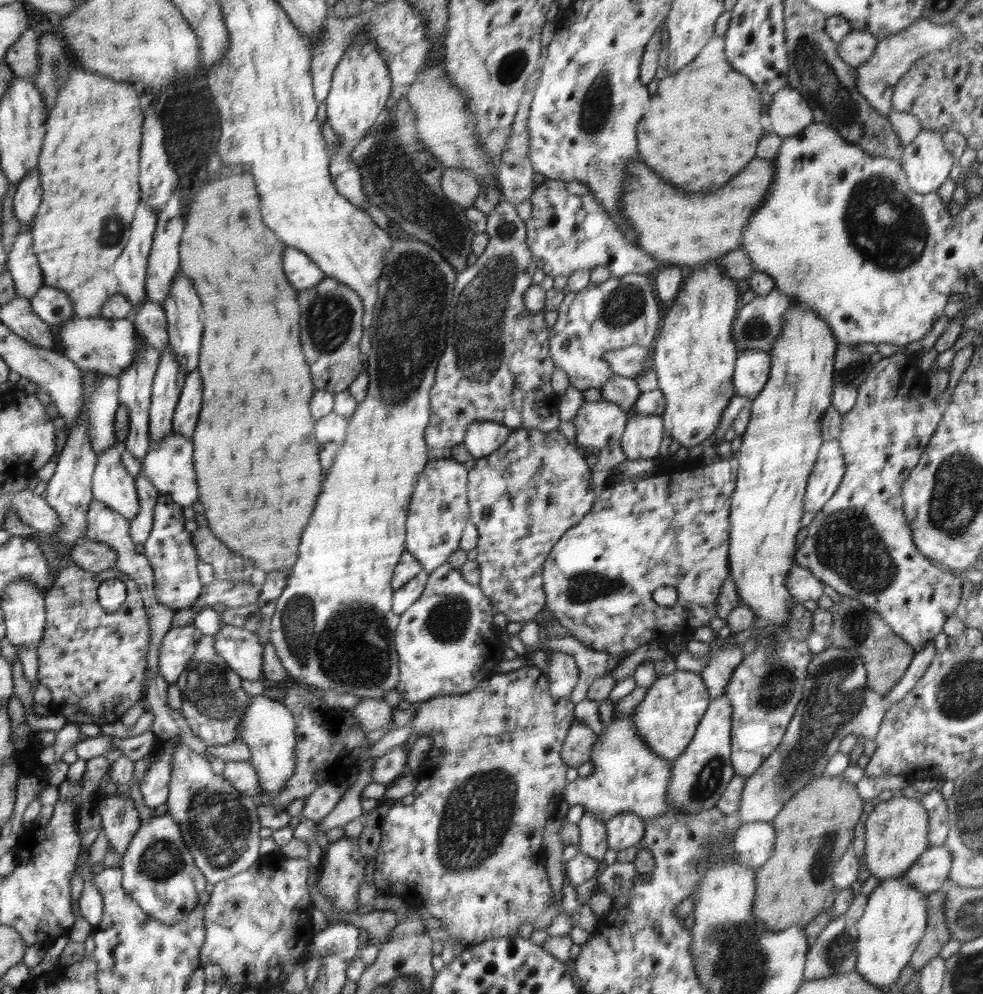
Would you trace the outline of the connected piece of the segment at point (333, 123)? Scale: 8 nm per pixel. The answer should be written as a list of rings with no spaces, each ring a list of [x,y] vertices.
[[[363,30],[355,36],[348,50],[344,51],[332,75],[331,87],[324,102],[326,120],[330,128],[340,135],[341,146],[345,152],[352,150],[369,134],[370,127],[379,120],[378,115],[385,110],[391,96],[390,71],[384,57],[376,48],[367,36],[367,30]]]

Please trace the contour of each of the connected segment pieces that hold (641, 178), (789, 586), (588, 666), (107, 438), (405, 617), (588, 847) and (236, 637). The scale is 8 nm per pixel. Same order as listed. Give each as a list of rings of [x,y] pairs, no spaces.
[[[754,158],[720,190],[708,196],[686,196],[686,192],[662,182],[660,176],[656,176],[646,164],[634,162],[628,164],[628,176],[620,187],[616,208],[630,228],[638,232],[638,246],[660,260],[663,266],[694,266],[712,262],[732,250],[740,249],[744,225],[768,195],[774,181],[774,171],[774,158],[766,162]]]
[[[792,563],[785,581],[786,589],[794,601],[804,603],[806,600],[817,601],[823,595],[823,585],[816,579],[812,571],[806,567]]]
[[[573,636],[552,637],[546,639],[546,646],[554,652],[561,651],[574,657],[576,666],[578,667],[579,676],[576,688],[570,694],[570,701],[577,704],[587,698],[588,688],[595,679],[609,674],[607,671],[607,660],[609,655],[607,652],[599,651],[584,646],[578,639]]]
[[[100,373],[100,379],[96,379],[96,391],[92,391],[92,399],[88,399],[86,409],[89,417],[88,433],[96,454],[103,454],[117,442],[113,424],[120,404],[119,380]]]
[[[446,562],[429,573],[422,596],[399,615],[394,632],[399,664],[399,681],[395,689],[400,698],[414,703],[434,697],[466,694],[494,674],[494,667],[503,658],[502,652],[506,645],[503,634],[492,627],[494,614],[497,614],[496,610],[479,586],[469,584],[459,569],[450,566],[450,563]]]
[[[584,811],[582,818],[578,821],[580,840],[577,850],[600,861],[603,866],[603,857],[607,851],[606,823],[596,817],[594,812]]]
[[[222,625],[213,638],[218,656],[242,679],[265,680],[262,670],[263,645],[251,630]]]

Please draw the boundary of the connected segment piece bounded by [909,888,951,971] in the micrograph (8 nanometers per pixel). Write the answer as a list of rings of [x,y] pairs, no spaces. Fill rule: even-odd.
[[[944,888],[928,895],[928,923],[926,933],[912,954],[909,966],[920,971],[930,960],[937,958],[941,949],[951,940],[948,931],[946,914],[944,914],[946,894]]]

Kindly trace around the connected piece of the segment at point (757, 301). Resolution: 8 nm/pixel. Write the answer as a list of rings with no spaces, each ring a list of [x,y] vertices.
[[[774,289],[764,296],[756,295],[737,310],[732,325],[732,340],[738,352],[761,350],[770,352],[780,335],[792,302],[788,295]]]

